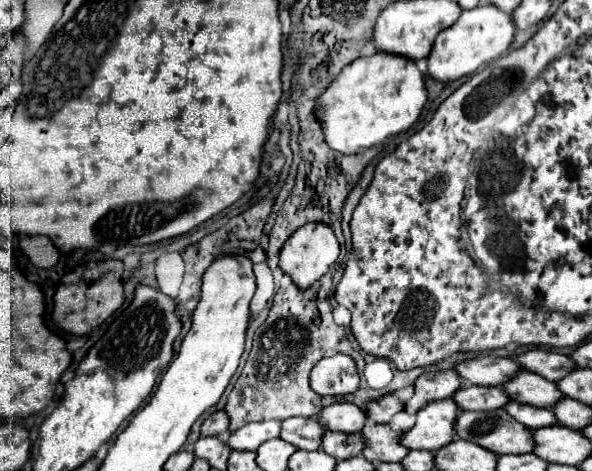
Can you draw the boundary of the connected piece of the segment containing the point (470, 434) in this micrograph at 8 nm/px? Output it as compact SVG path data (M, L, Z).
M505 410L489 412L459 412L455 420L455 436L467 442L473 442L493 454L515 454L531 452L533 436L529 428L513 420Z

